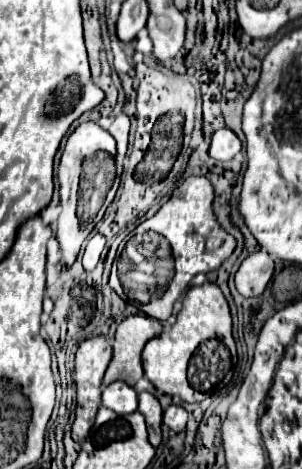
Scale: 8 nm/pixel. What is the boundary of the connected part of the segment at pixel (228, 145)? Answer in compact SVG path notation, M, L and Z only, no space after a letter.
M224 127L224 129L218 129L218 131L212 135L208 153L210 153L212 159L230 161L230 159L234 159L234 157L240 153L240 139L236 137L234 131L230 131L230 129L226 129L226 127Z

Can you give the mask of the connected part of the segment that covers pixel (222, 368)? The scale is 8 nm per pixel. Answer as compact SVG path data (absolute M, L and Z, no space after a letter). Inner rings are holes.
M206 281L204 285L190 287L186 291L176 323L146 343L142 365L150 383L162 393L178 395L184 403L200 403L210 397L224 375L232 371L232 347L236 345L228 301L218 285Z

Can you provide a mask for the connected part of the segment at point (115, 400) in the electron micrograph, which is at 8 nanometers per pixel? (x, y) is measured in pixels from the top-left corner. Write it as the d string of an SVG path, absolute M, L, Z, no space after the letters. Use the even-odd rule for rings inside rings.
M114 381L108 387L104 387L102 405L112 409L114 413L128 415L128 413L134 413L138 409L138 395L124 381Z

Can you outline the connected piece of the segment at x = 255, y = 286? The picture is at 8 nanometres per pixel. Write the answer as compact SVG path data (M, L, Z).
M258 251L248 255L234 277L238 293L244 297L262 295L268 281L272 279L272 273L274 273L274 259L268 253Z

